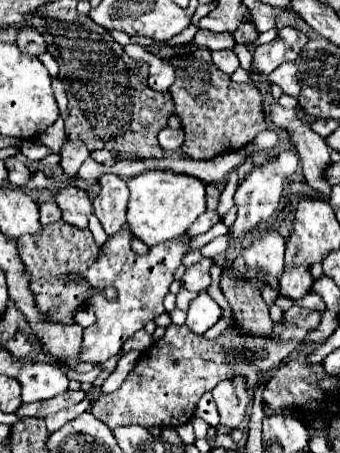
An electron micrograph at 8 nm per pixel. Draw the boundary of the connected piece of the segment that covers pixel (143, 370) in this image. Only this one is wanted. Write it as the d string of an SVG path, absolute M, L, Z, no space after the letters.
M294 305L292 309L284 311L284 319L282 323L276 325L274 333L270 335L270 339L254 339L254 337L242 337L234 327L228 327L220 337L216 339L204 339L202 335L192 333L188 327L178 327L178 325L168 325L166 327L166 335L158 341L154 341L140 357L140 361L136 363L136 367L128 373L126 381L122 383L122 387L114 393L100 393L96 395L94 403L92 403L92 415L100 421L104 421L110 429L116 429L120 425L130 425L130 423L138 423L142 427L178 427L188 423L194 417L194 407L198 403L198 399L206 393L212 391L220 381L230 379L234 375L244 375L248 385L256 385L258 381L262 381L264 373L278 367L280 363L284 363L284 359L298 351L302 341L306 339L306 335L310 331L314 331L322 321L322 313L320 311L310 311L304 309L300 305Z

